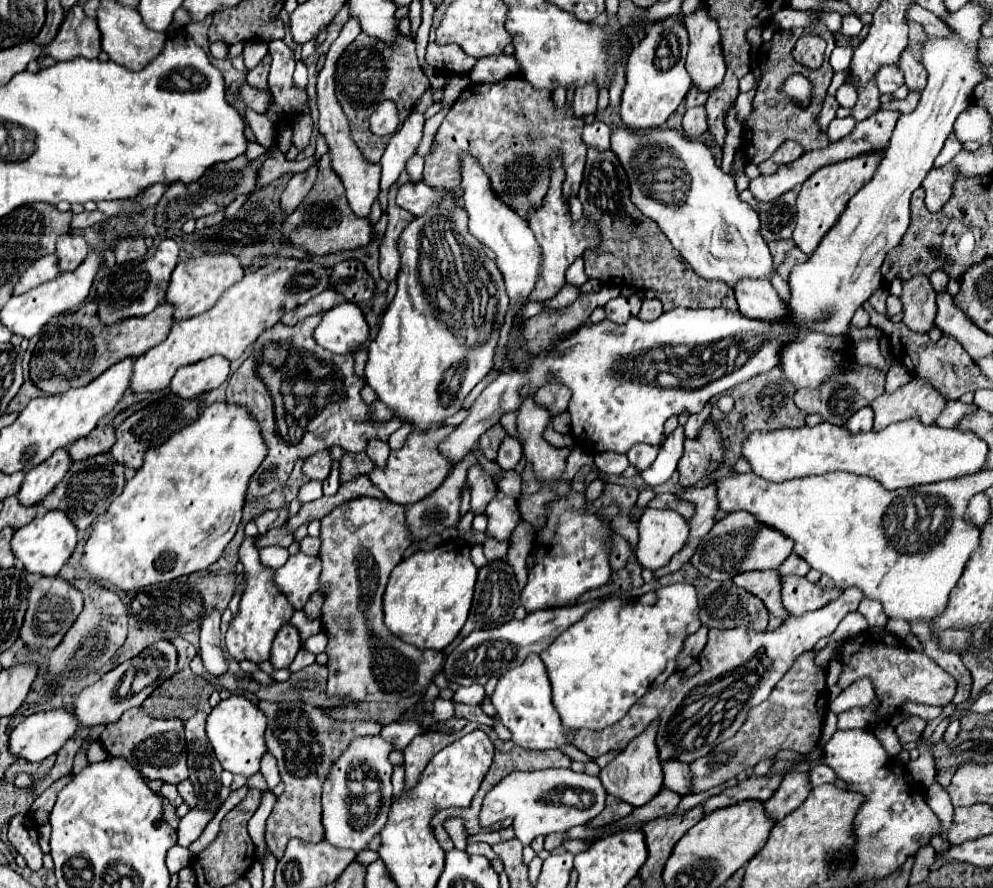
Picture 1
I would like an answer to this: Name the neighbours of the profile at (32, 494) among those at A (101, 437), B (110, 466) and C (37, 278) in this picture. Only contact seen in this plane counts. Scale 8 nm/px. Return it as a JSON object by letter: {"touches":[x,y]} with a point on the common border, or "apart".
{"A":{"touches":[69,454]},"B":{"touches":[58,483]},"C":"apart"}

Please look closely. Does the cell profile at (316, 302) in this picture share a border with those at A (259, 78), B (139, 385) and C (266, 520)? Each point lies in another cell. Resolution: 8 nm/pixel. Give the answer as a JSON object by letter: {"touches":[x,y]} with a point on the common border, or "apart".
{"A":"apart","B":{"touches":[303,302]},"C":"apart"}

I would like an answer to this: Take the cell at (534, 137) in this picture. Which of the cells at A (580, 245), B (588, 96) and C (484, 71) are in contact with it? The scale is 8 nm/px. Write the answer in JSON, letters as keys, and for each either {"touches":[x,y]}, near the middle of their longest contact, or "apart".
{"A":{"touches":[549,184]},"B":{"touches":[573,114]},"C":{"touches":[496,81]}}

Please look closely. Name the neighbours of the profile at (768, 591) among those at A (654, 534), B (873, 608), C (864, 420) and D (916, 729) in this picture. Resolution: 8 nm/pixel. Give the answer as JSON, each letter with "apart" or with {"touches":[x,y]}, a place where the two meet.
{"A":"apart","B":"apart","C":"apart","D":"apart"}

